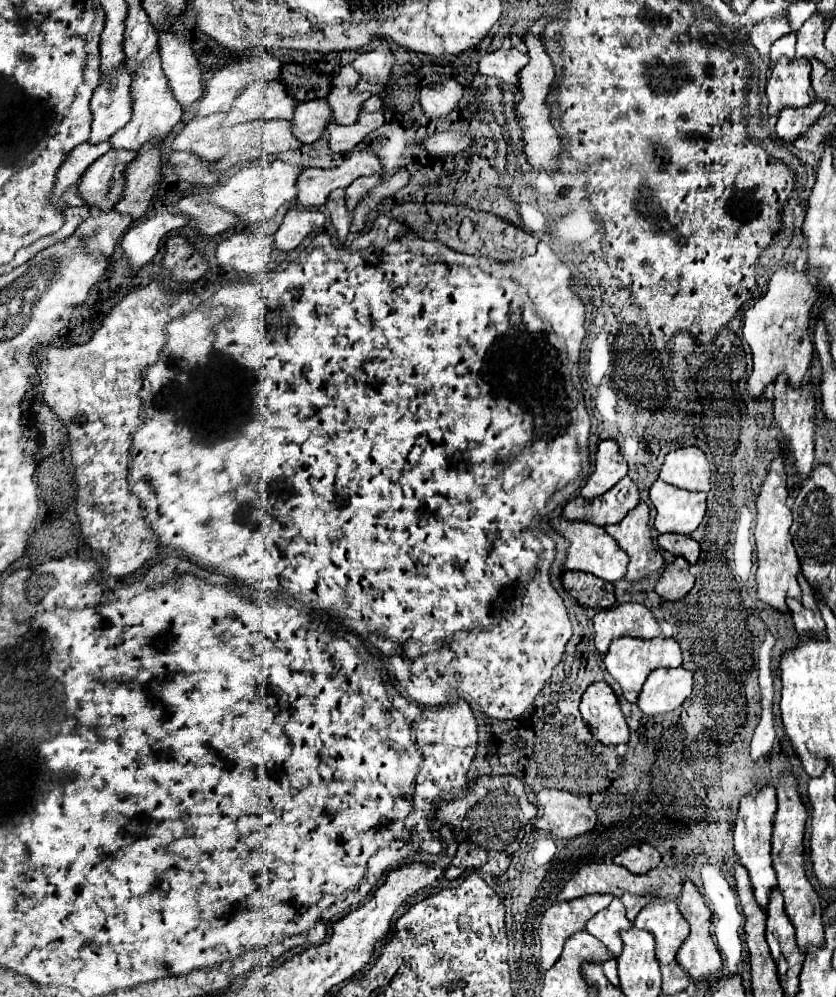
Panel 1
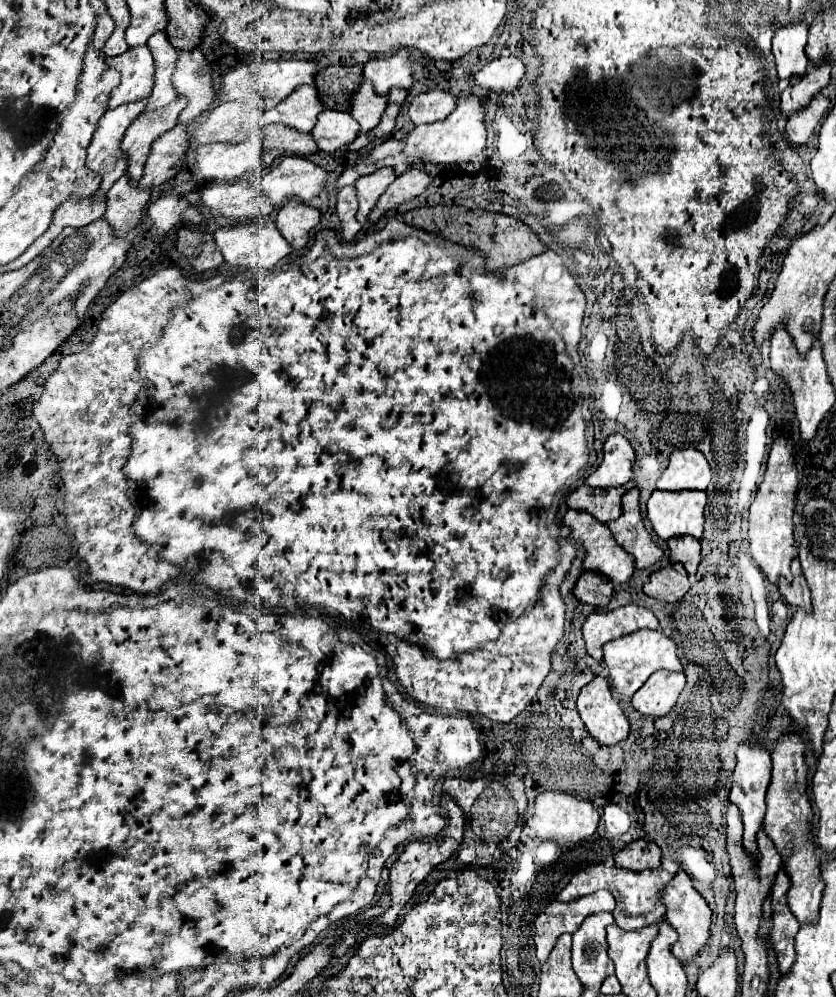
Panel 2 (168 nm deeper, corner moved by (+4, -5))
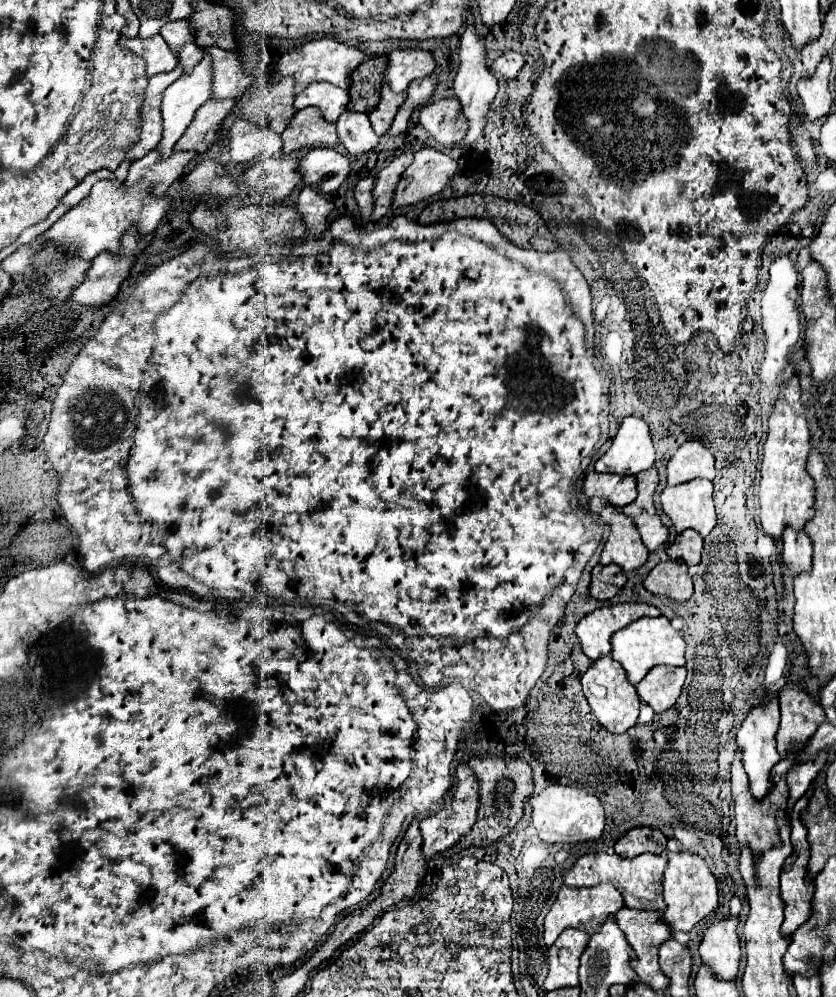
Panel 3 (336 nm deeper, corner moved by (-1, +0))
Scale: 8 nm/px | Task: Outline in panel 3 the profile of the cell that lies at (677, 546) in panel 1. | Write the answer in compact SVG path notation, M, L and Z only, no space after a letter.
M685 530L681 532L675 542L667 548L667 556L673 560L683 560L687 566L695 566L701 560L703 552L703 538L699 532Z

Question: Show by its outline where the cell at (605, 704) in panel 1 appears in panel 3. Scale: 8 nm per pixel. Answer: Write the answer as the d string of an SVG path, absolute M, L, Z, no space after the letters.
M603 656L603 660L593 662L593 666L583 674L581 678L585 698L593 710L593 716L597 722L611 734L623 734L631 726L635 726L639 716L639 696L635 692L635 686L629 684L625 670L619 662L615 662L611 656Z

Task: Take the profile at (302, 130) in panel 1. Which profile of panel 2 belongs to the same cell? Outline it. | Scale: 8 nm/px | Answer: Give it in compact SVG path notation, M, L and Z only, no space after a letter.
M326 109L320 113L312 137L322 151L338 151L350 145L360 135L360 125L348 113Z

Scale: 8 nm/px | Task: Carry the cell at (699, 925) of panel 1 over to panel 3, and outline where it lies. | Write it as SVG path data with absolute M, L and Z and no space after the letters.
M669 852L669 864L665 868L665 878L663 878L663 898L665 898L665 914L663 914L663 922L671 928L671 932L691 932L691 928L701 922L703 918L707 918L709 914L713 914L719 906L719 894L717 894L717 880L711 874L711 870L707 868L707 864L695 856L695 854L687 854L687 852L679 852L673 854Z

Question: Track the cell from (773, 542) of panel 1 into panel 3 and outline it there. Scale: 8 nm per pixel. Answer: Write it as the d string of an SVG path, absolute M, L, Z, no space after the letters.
M793 376L789 384L783 388L783 398L775 402L773 414L769 416L769 434L765 442L765 454L763 454L763 466L761 466L761 486L759 486L759 504L761 504L761 530L767 536L773 536L779 540L783 536L785 528L793 528L795 532L803 530L803 524L813 518L813 500L815 500L815 490L813 490L813 478L807 474L807 458L811 452L809 444L809 428L807 428L807 412L805 406L801 404L801 388L799 388L799 378Z

